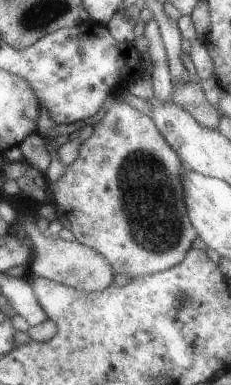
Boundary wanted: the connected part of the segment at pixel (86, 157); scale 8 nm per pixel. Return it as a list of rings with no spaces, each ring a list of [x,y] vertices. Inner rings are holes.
[[[111,102],[106,114],[102,116],[93,128],[94,132],[90,135],[90,138],[84,140],[81,144],[78,158],[66,167],[64,174],[60,180],[51,183],[48,182],[51,192],[54,194],[53,200],[58,209],[59,214],[63,214],[70,221],[72,230],[76,241],[82,245],[96,250],[98,254],[102,254],[106,258],[106,262],[112,266],[114,274],[125,274],[130,280],[136,280],[136,278],[144,278],[148,274],[156,274],[156,272],[164,272],[164,270],[170,270],[174,266],[178,266],[186,254],[188,254],[192,244],[199,237],[196,228],[190,222],[188,217],[188,210],[186,209],[186,202],[184,199],[184,188],[182,188],[182,174],[186,170],[186,165],[180,160],[180,156],[167,144],[164,136],[160,134],[156,124],[153,122],[151,116],[140,112],[138,108],[132,107],[128,103],[118,104]]]

